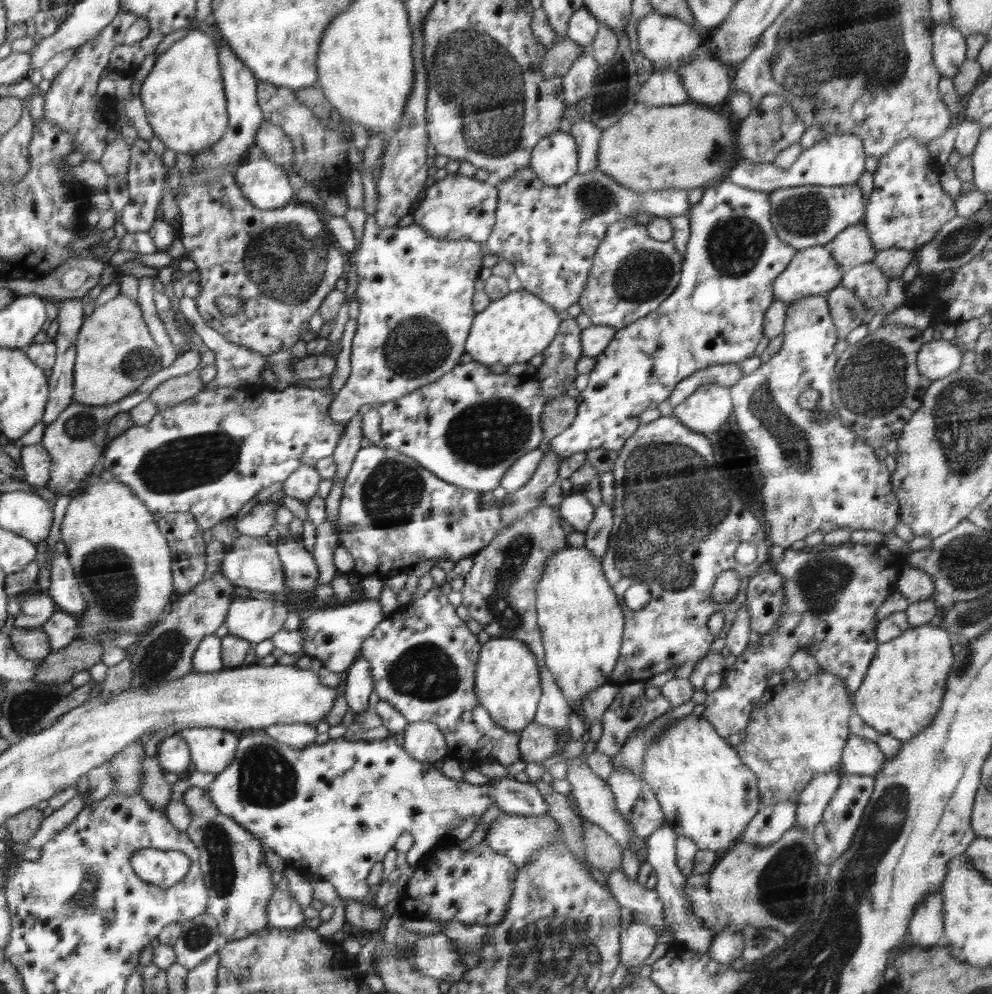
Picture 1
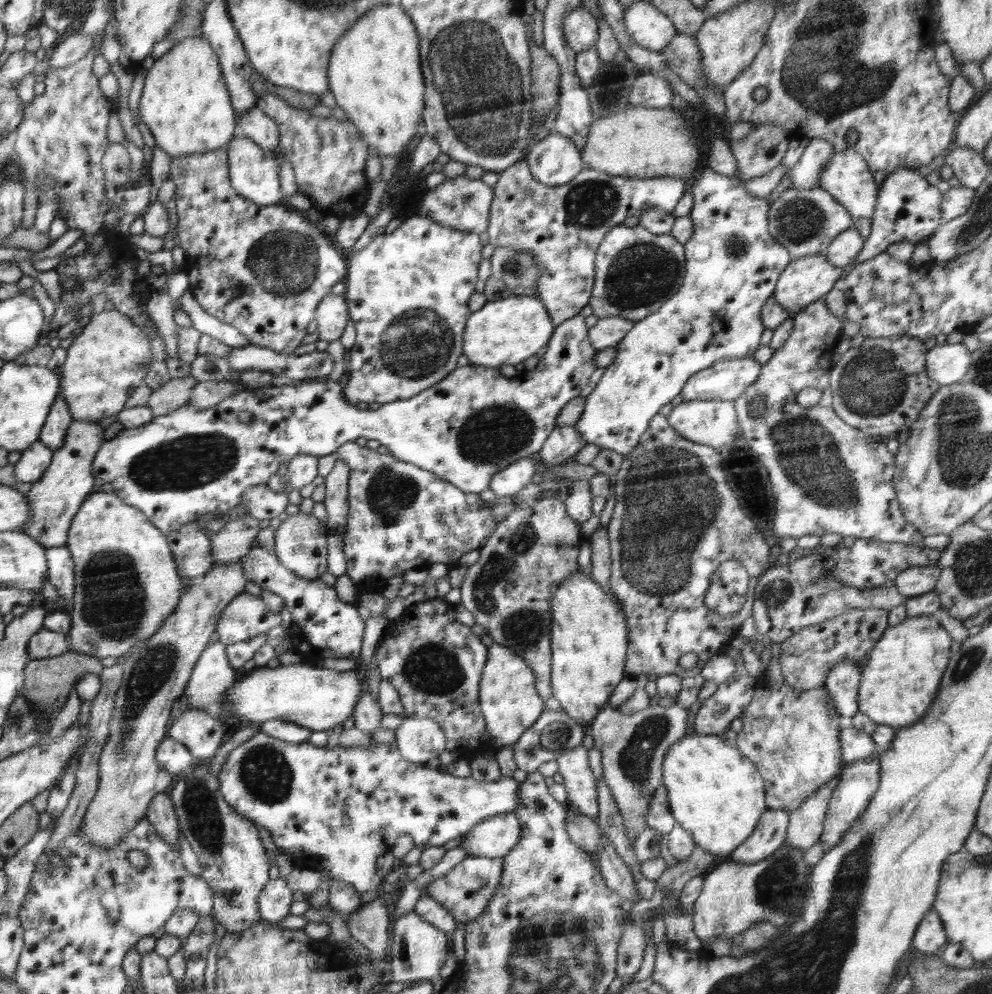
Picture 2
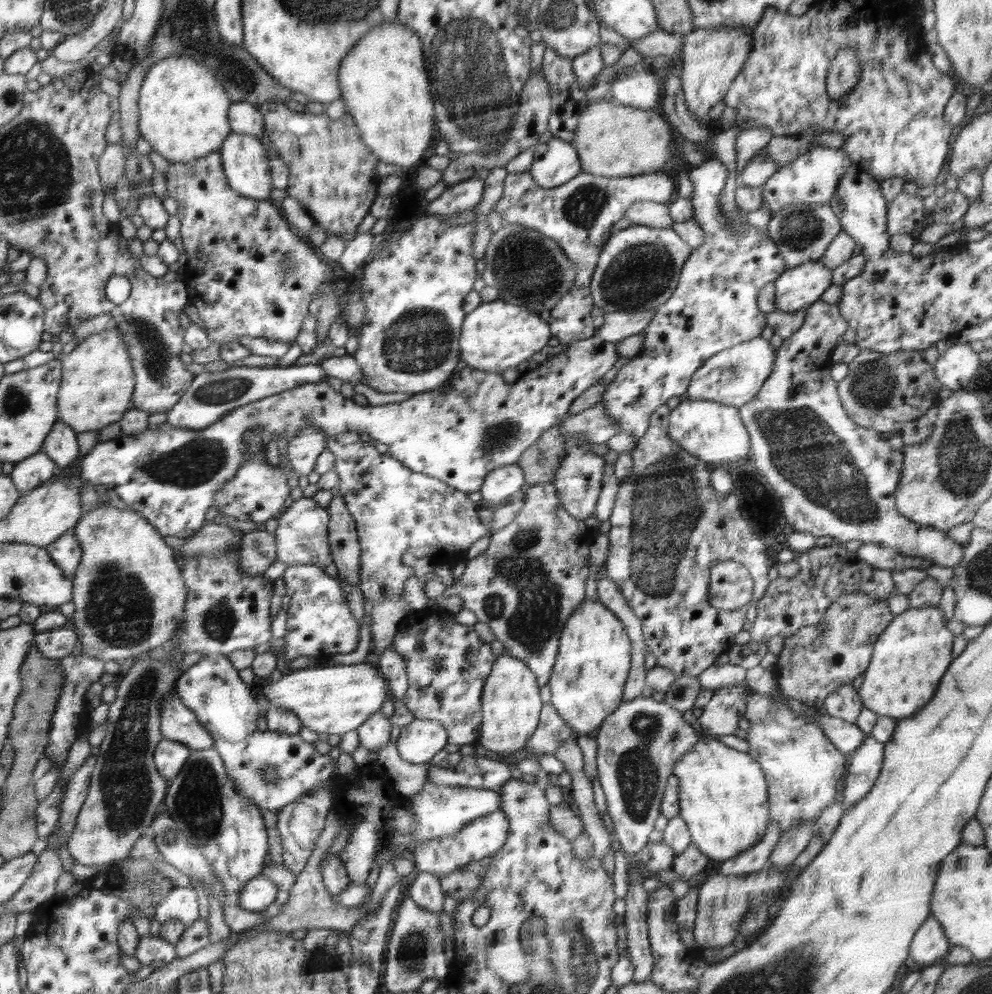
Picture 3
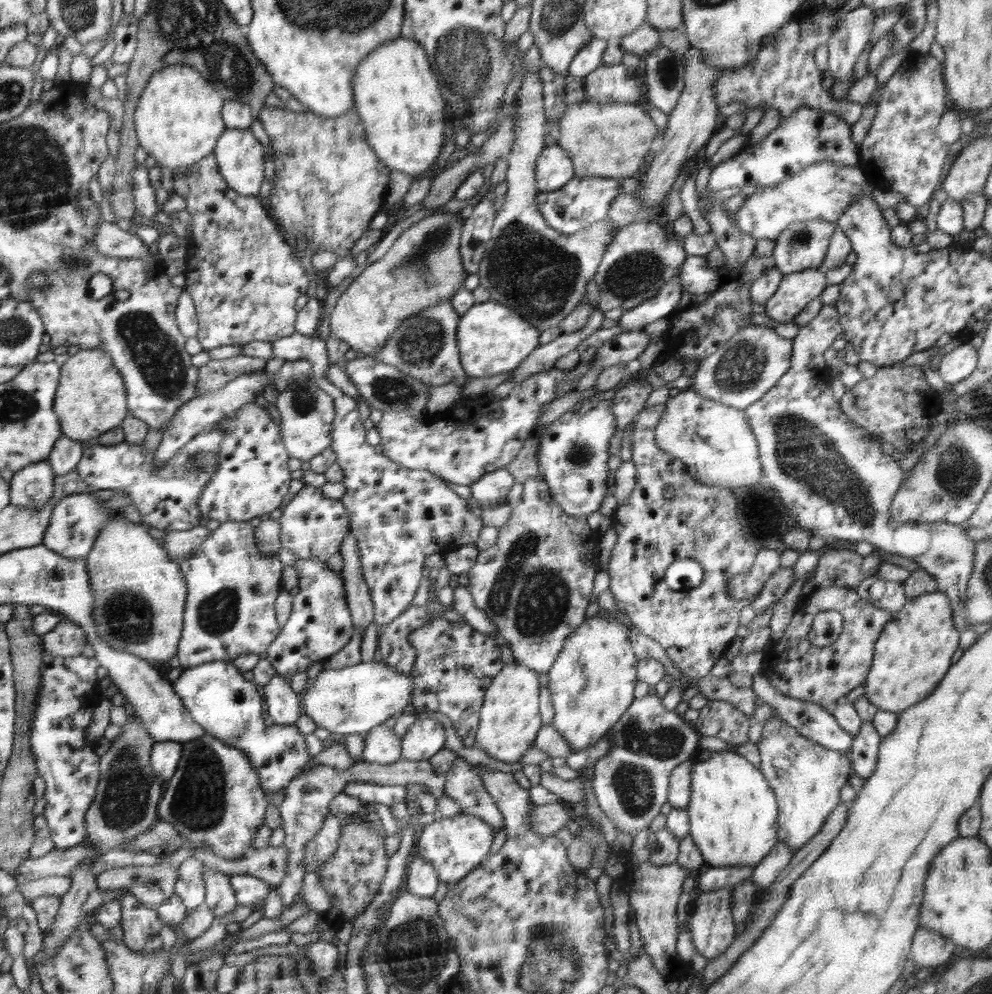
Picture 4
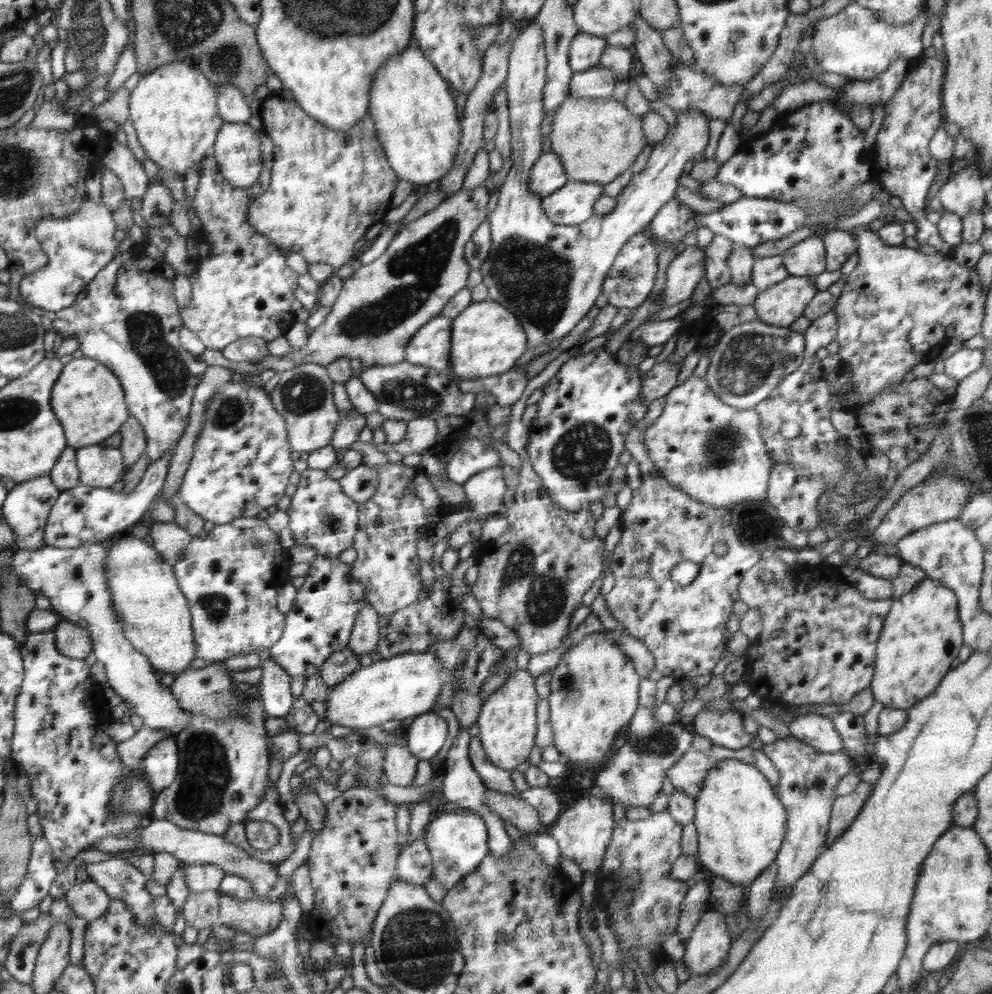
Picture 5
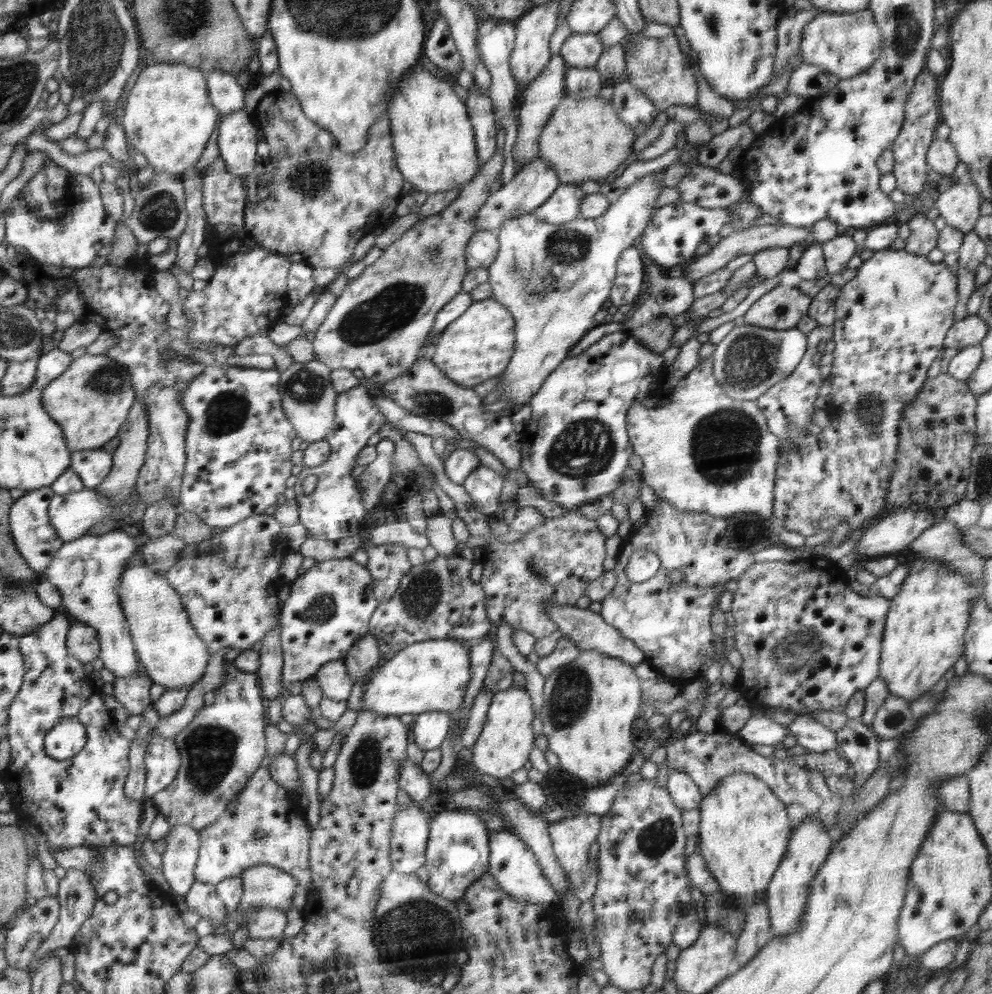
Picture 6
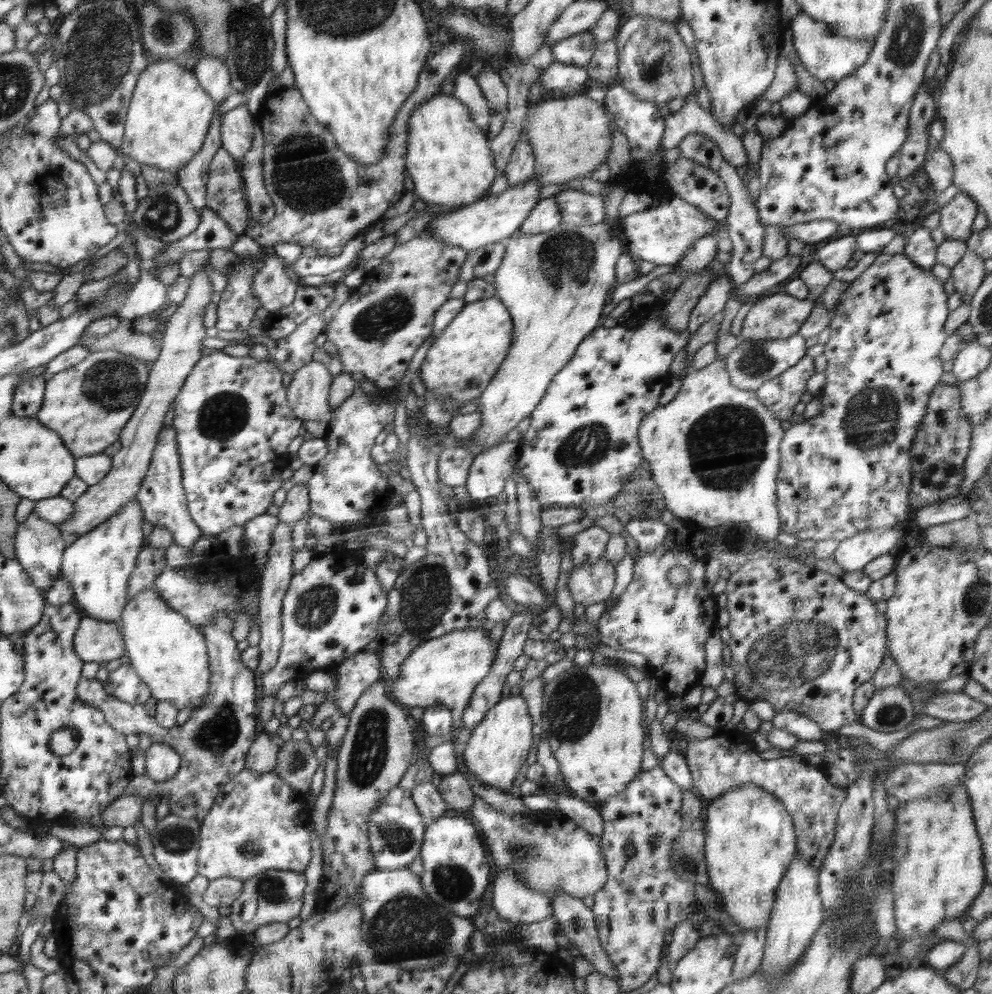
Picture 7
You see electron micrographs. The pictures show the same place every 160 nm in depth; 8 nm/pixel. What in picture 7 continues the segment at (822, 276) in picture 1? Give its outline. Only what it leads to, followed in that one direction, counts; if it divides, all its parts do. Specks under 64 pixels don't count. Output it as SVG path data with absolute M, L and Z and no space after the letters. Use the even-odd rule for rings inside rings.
M786 292L761 295L746 314L738 338L754 342L788 338L798 332L813 307L810 299L800 300Z

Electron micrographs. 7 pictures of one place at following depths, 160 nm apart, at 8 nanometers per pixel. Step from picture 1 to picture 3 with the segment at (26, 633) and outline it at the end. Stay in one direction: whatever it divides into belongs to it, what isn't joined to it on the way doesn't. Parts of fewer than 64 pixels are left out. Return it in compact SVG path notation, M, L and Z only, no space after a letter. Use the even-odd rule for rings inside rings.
M70 625L55 629L54 631L42 632L35 634L36 646L40 654L49 659L64 659L72 654L81 642L76 630Z

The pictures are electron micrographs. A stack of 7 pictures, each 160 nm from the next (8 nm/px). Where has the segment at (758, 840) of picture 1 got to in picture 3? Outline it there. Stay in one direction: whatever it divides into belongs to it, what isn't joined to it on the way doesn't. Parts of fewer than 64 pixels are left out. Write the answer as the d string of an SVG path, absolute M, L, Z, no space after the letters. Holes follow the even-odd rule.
M771 820L762 835L762 840L753 847L737 854L733 859L723 861L718 874L724 876L748 876L765 868L775 844L781 837L778 821Z

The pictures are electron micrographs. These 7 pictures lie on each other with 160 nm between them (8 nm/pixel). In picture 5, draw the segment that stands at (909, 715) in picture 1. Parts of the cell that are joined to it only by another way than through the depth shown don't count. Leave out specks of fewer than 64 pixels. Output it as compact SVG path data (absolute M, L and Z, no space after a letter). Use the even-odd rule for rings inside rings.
M928 576L914 588L914 591L894 598L875 650L874 675L869 686L875 700L879 700L884 707L891 706L908 711L934 692L942 677L950 671L950 664L958 656L963 645L962 624L958 612L958 600L954 591Z

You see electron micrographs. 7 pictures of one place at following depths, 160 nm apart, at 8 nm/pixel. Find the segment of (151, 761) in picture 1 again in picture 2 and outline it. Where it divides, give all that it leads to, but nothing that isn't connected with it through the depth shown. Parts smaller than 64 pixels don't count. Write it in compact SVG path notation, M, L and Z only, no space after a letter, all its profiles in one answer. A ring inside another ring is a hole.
M164 790L152 798L146 809L145 819L151 822L151 826L163 841L171 844L179 852L180 827L169 793L169 790Z

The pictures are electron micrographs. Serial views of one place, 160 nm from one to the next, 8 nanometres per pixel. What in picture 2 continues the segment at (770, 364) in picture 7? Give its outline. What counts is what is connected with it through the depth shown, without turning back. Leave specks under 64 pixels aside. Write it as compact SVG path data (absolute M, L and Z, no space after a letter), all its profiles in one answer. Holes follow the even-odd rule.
M734 356L696 372L681 390L684 401L730 400L735 401L757 378L762 363L751 356Z

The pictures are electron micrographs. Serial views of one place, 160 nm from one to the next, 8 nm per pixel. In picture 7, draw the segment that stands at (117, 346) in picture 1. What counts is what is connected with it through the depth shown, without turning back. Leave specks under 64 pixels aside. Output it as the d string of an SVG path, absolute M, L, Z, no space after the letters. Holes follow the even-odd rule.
M116 349L93 352L76 367L67 368L47 379L45 399L36 418L43 425L57 432L76 458L100 454L110 444L120 440L122 430L133 416L146 390L149 368L150 365L146 366L142 360L128 354L124 355Z

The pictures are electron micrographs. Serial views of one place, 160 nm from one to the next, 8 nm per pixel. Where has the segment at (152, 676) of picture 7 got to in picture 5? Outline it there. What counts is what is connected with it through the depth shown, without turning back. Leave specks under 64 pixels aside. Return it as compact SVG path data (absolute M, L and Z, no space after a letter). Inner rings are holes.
M127 532L110 539L108 545L112 542L114 552L110 552L110 584L114 584L114 604L118 604L117 616L122 616L122 624L126 624L126 638L129 638L135 649L149 658L156 671L176 676L188 671L190 663L197 658L198 644L192 631L190 608L179 589L173 565L166 564L157 549L144 542L144 539L136 538Z

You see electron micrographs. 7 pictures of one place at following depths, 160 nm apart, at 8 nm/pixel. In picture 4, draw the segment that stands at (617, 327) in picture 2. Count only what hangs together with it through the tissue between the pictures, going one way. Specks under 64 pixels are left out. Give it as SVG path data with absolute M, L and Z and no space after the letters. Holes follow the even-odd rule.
M681 268L664 286L658 291L656 296L649 298L646 302L637 307L626 310L619 317L618 326L629 331L643 330L647 324L664 318L674 310L682 296L682 285L679 274Z

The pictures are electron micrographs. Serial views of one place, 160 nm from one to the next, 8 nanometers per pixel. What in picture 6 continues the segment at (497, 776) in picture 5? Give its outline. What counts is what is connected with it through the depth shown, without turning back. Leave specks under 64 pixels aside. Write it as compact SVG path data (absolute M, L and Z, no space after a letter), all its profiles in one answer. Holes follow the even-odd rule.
M481 688L478 696L475 696L473 699L466 727L464 727L464 731L461 733L461 747L472 748L474 743L478 741L493 696L493 692L487 690L487 688Z

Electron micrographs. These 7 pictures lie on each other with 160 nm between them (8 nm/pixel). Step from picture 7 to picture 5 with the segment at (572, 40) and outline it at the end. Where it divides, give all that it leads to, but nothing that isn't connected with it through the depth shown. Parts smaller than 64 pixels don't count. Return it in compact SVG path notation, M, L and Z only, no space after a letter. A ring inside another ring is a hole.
M579 32L569 48L570 68L574 72L582 72L598 66L607 45L605 37Z

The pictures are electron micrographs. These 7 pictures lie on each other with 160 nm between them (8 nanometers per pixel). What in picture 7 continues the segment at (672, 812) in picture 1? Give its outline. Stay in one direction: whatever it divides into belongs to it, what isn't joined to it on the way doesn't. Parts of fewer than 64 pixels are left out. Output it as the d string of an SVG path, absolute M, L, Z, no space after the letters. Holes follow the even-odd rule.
M745 784L706 802L703 818L708 886L723 896L726 912L743 931L766 927L778 885L797 854L792 817L774 795Z

